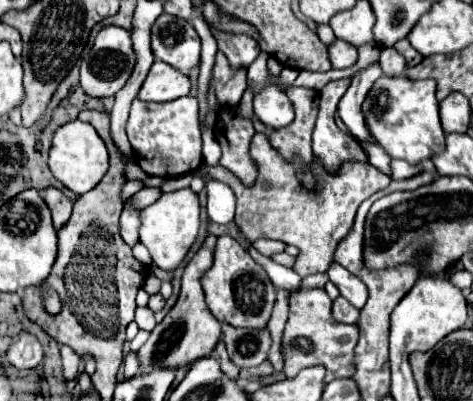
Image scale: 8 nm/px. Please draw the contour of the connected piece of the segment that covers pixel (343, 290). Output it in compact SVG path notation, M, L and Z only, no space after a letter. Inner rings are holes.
M332 262L332 264L328 266L326 274L328 274L330 282L336 284L336 288L340 290L340 294L342 294L346 300L350 300L354 306L362 308L362 306L366 304L366 298L368 298L366 294L368 294L368 290L366 290L366 284L364 284L358 276L350 274L350 272L348 272L344 266L340 266L338 262Z

